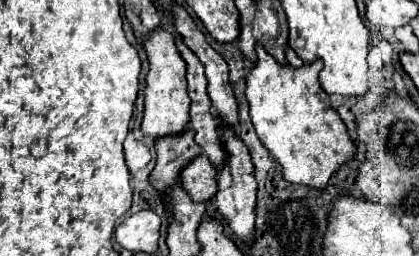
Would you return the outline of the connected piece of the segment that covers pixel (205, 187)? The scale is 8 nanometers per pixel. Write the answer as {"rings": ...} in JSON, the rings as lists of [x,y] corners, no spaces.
{"rings":[[[205,154],[183,168],[181,186],[193,202],[207,202],[217,194],[217,170]]]}

